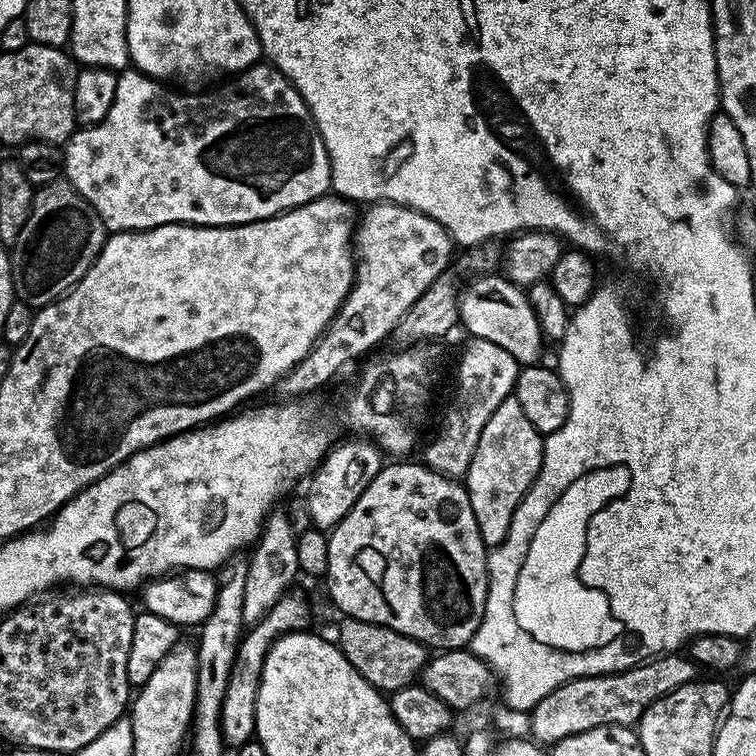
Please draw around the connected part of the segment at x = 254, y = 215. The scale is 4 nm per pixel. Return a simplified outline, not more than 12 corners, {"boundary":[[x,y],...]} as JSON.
{"boundary":[[271,63],[118,75],[64,176],[113,232],[252,224],[332,187]]}

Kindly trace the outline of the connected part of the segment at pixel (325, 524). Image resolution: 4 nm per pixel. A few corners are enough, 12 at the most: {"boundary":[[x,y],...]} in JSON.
{"boundary":[[371,439],[331,449],[311,473],[313,525],[331,530],[381,470]]}

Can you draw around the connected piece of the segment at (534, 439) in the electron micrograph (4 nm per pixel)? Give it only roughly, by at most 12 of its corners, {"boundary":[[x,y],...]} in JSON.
{"boundary":[[515,395],[482,426],[466,487],[485,546],[501,544],[544,461]]}

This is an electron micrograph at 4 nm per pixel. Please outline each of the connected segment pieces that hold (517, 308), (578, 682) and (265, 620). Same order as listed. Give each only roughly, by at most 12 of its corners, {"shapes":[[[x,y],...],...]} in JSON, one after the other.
{"shapes":[[[480,274],[459,293],[472,338],[521,366],[546,339],[523,287]],[[665,653],[555,688],[530,710],[551,746],[600,725],[635,725],[697,677]],[[285,594],[245,631],[222,698],[229,749],[256,735],[262,666],[272,644],[309,627],[312,612]]]}

